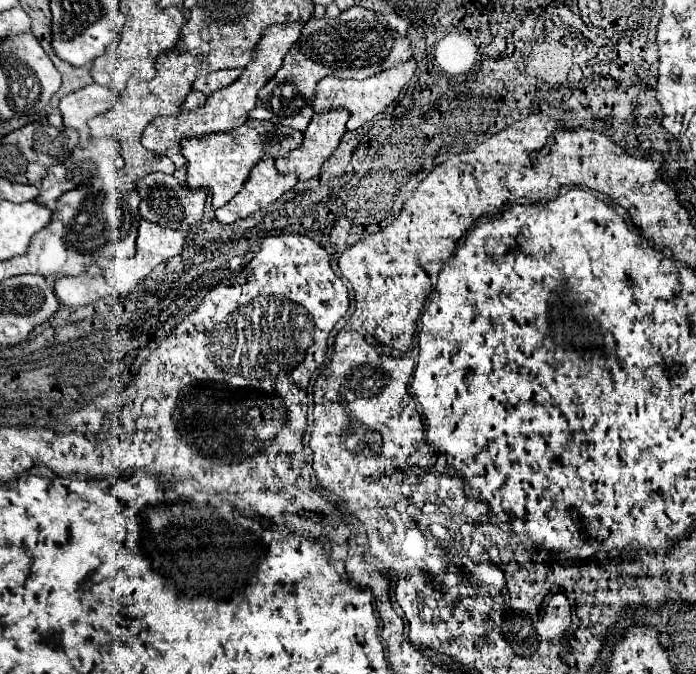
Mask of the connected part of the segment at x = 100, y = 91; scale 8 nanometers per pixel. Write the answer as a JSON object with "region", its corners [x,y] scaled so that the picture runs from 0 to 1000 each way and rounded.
{"region":[[[131,123],[119,132],[111,132],[105,138],[96,138],[88,144],[85,162],[91,168],[91,182],[99,191],[116,194],[122,191],[125,180],[157,159],[162,159],[165,138],[157,129]]]}

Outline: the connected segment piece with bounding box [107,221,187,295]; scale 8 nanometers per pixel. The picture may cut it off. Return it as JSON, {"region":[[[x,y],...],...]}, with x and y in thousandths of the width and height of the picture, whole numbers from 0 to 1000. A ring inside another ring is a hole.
{"region":[[[203,328],[200,331],[200,349],[197,349],[197,375],[180,390],[180,393],[170,393],[167,389],[165,399],[154,402],[154,417],[159,420],[159,426],[180,438],[185,435],[208,408],[214,408],[228,390],[257,378],[263,372],[263,364],[266,364],[266,355],[269,355],[269,343],[251,343],[251,340],[237,340],[231,334],[223,334],[223,331],[214,331],[214,328]]]}

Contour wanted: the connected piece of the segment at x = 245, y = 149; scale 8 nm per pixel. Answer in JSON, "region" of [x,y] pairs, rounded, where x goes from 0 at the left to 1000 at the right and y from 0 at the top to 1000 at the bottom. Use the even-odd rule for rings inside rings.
{"region":[[[355,177],[346,188],[335,194],[269,203],[260,209],[260,227],[269,236],[269,274],[277,280],[297,277],[306,289],[306,307],[315,310],[346,283],[361,251],[378,230],[386,227],[392,233],[404,233],[421,224],[424,218],[430,218],[432,209],[435,209],[432,194],[424,194],[418,188],[389,185],[369,177]]]}

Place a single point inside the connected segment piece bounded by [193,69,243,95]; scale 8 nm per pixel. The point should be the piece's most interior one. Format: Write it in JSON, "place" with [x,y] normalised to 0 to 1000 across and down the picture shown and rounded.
{"place":[312,117]}

